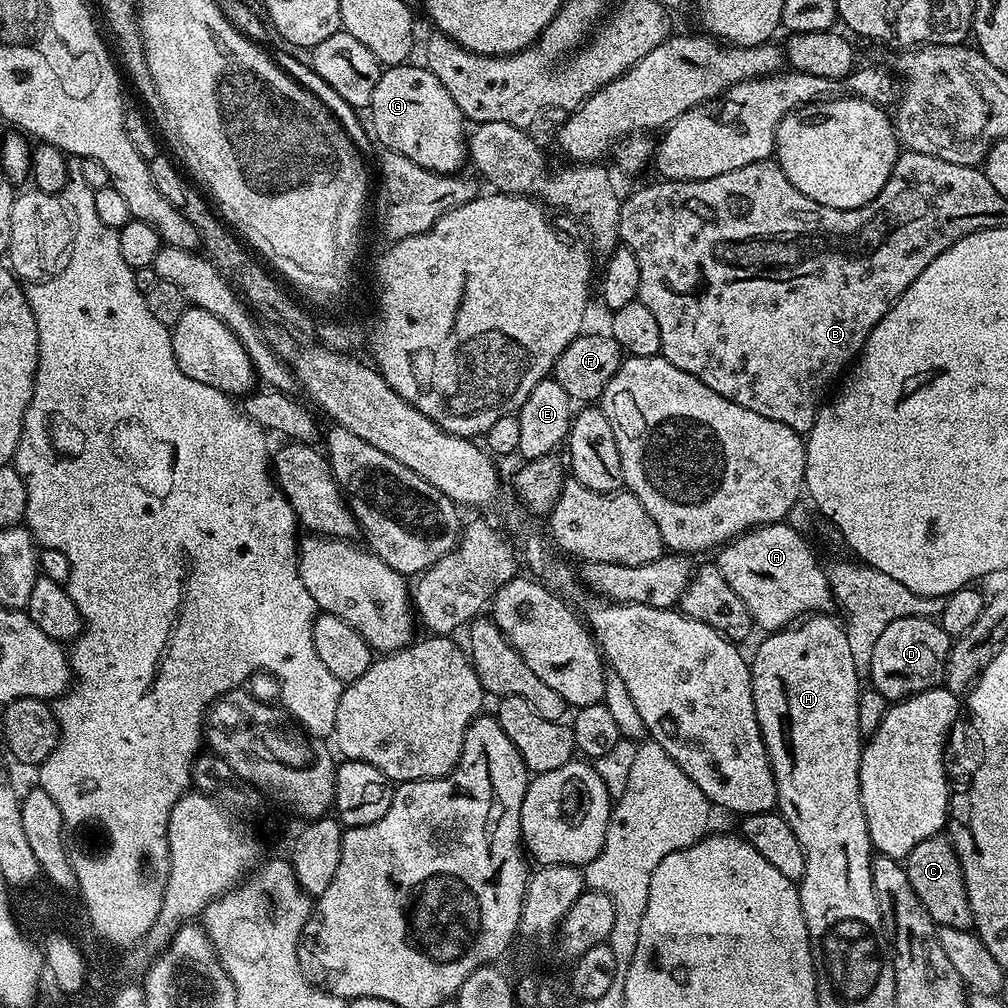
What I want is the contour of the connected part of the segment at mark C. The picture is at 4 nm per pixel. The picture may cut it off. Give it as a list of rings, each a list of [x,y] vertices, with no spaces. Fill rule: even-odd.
[[[947,835],[931,836],[926,838],[926,842],[918,842],[918,846],[910,850],[906,867],[914,894],[918,894],[922,906],[926,906],[930,918],[936,925],[942,928],[971,929],[973,927],[964,871],[956,848]]]

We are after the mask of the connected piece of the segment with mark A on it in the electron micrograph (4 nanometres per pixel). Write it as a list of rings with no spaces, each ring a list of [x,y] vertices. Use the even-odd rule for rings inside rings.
[[[791,523],[763,524],[760,528],[751,528],[734,540],[729,540],[715,553],[714,566],[730,582],[734,594],[742,598],[746,610],[752,616],[752,623],[761,633],[779,632],[807,617],[809,614],[828,614],[833,611],[834,601],[825,565],[816,561],[810,545],[804,541],[805,533],[793,528]]]

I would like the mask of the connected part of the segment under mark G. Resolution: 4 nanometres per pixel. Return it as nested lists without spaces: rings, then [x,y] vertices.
[[[405,62],[383,69],[370,105],[372,132],[387,151],[406,154],[426,170],[456,174],[466,164],[466,121],[446,86],[426,66]]]

